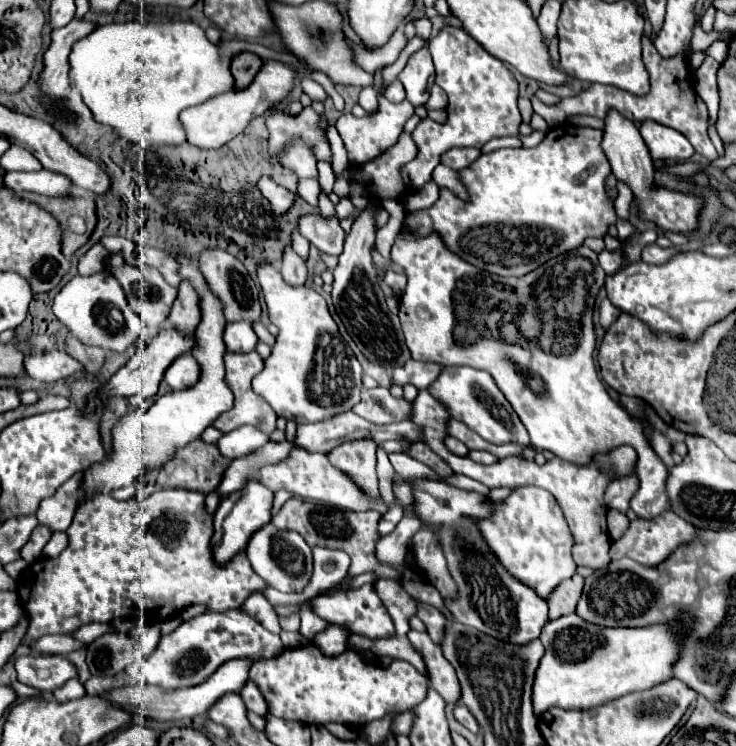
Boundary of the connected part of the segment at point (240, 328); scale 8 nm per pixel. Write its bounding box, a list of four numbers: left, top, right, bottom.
[224,322,258,352]

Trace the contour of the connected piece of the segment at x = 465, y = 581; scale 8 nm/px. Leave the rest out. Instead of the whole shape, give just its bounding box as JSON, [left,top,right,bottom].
[406,478,548,644]

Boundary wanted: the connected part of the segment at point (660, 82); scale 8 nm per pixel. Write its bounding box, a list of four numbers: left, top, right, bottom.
[532,36,718,162]

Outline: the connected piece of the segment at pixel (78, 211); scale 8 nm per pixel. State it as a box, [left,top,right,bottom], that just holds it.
[16,192,103,276]

